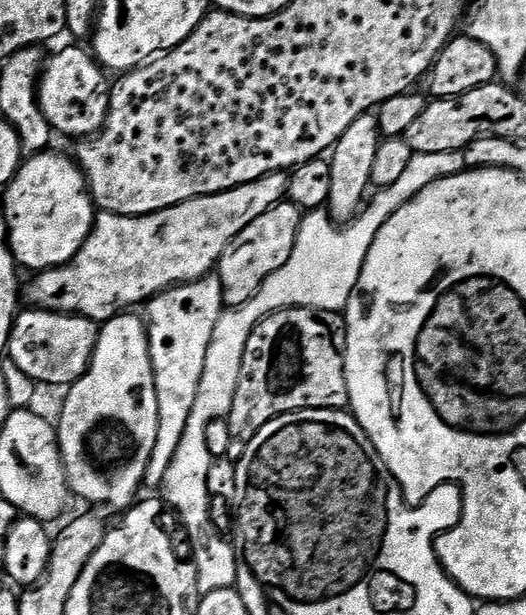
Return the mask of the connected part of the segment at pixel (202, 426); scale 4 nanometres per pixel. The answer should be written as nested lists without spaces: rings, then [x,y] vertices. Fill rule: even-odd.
[[[462,152],[415,153],[412,163],[408,163],[408,168],[400,175],[400,180],[392,183],[392,187],[377,190],[353,221],[339,224],[329,212],[307,212],[296,235],[296,247],[292,247],[292,255],[288,255],[288,263],[284,263],[280,271],[272,271],[248,303],[240,303],[240,307],[235,309],[223,308],[220,319],[216,319],[216,331],[212,331],[212,343],[208,343],[208,359],[204,359],[204,375],[200,375],[200,389],[196,391],[187,426],[160,488],[161,500],[178,512],[190,536],[199,594],[233,589],[238,584],[238,556],[234,546],[227,538],[225,541],[210,522],[212,498],[208,491],[208,467],[212,458],[208,451],[208,427],[213,421],[229,417],[232,411],[232,399],[236,399],[236,383],[240,383],[240,363],[244,359],[244,347],[248,347],[248,335],[256,331],[263,319],[285,309],[319,309],[333,313],[345,310],[380,227],[384,227],[384,223],[388,223],[388,219],[392,219],[404,203],[420,195],[424,187],[465,169]]]

